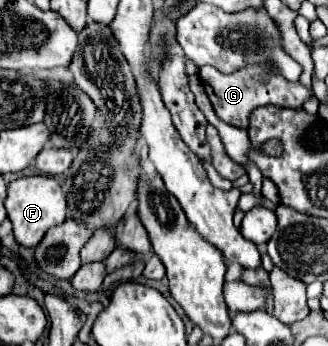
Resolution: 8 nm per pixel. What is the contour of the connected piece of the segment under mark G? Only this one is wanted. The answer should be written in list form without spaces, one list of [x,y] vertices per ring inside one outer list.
[[[246,64],[244,68],[240,68],[232,74],[224,74],[212,66],[202,66],[200,80],[202,80],[202,86],[204,86],[218,118],[236,126],[236,128],[248,128],[248,114],[254,108],[274,104],[280,108],[300,110],[302,104],[312,96],[312,90],[306,88],[300,80],[288,82],[280,74],[272,72],[272,64]]]

